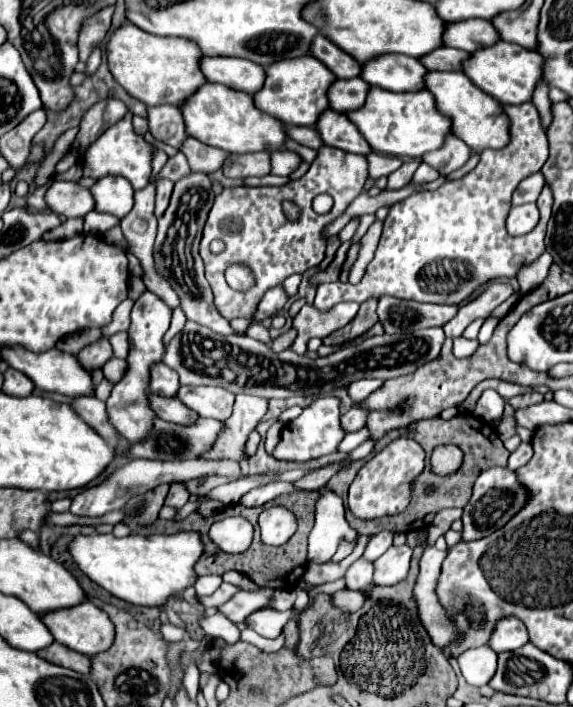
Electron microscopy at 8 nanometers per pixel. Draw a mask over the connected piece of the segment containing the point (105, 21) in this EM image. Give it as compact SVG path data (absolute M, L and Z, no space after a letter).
M104 8L100 10L96 16L92 16L90 20L86 20L80 38L78 38L78 50L80 50L80 62L86 62L92 48L102 44L102 40L106 38L108 30L110 30L110 22L112 22L112 14L114 8Z

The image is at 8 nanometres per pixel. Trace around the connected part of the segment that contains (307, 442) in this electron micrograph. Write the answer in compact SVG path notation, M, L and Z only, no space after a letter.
M318 398L310 406L304 408L304 412L288 422L282 430L280 442L274 450L274 456L278 460L312 460L324 454L336 452L336 446L344 438L344 432L340 428L340 410L338 410L340 400L338 398Z

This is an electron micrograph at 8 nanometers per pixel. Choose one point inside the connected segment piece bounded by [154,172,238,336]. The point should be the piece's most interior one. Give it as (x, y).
(176, 257)

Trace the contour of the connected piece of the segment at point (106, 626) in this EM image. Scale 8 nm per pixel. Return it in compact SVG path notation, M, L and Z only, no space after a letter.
M92 602L80 604L78 608L70 608L70 612L54 612L54 616L42 616L44 624L50 628L56 642L68 646L70 650L76 650L86 656L96 656L100 652L106 652L114 644L114 624L110 622L108 614L94 606Z

